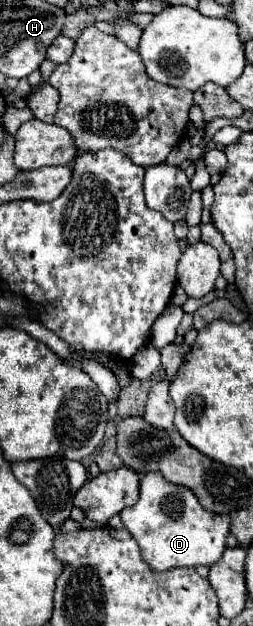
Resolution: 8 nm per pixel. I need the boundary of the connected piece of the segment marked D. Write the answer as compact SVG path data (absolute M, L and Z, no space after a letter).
M146 473L140 479L140 499L122 513L124 527L140 545L140 555L154 571L168 571L174 567L212 565L228 547L230 517L206 511L196 495L186 487L168 483L160 473Z

